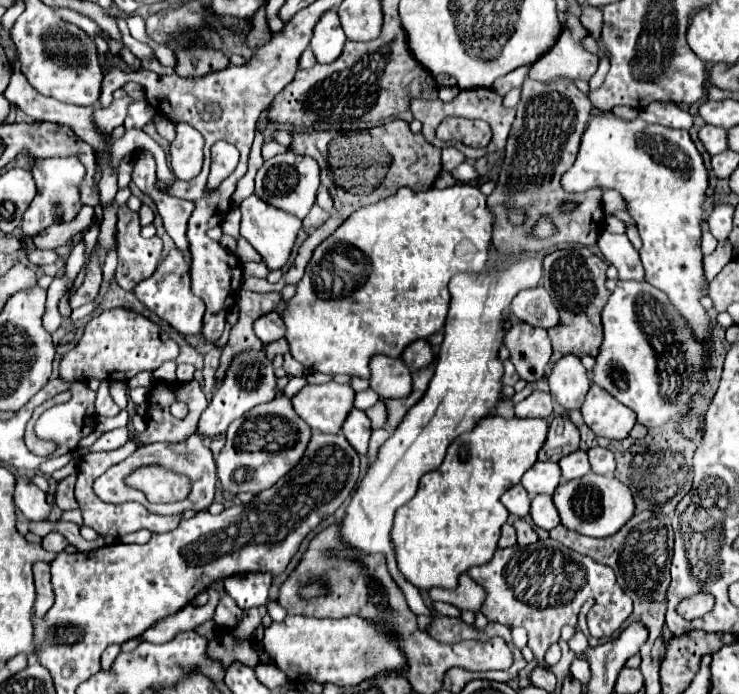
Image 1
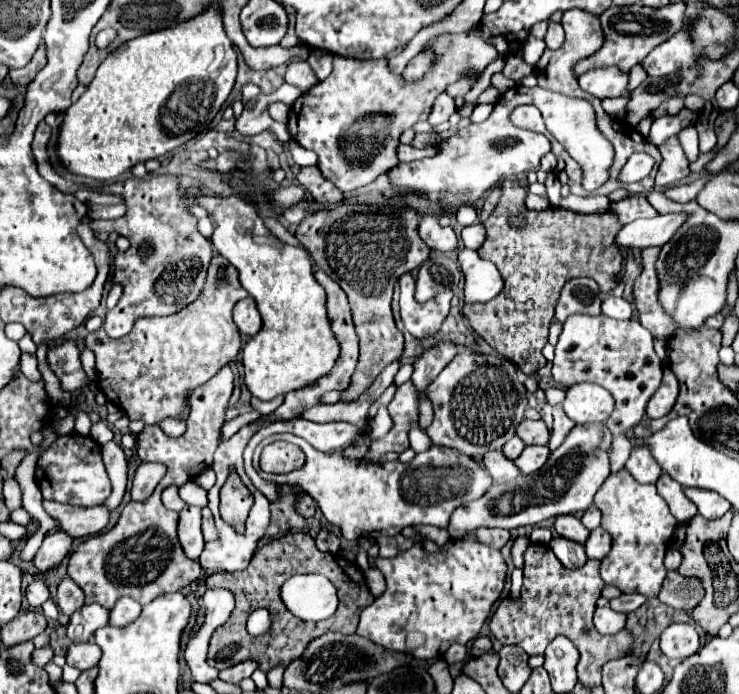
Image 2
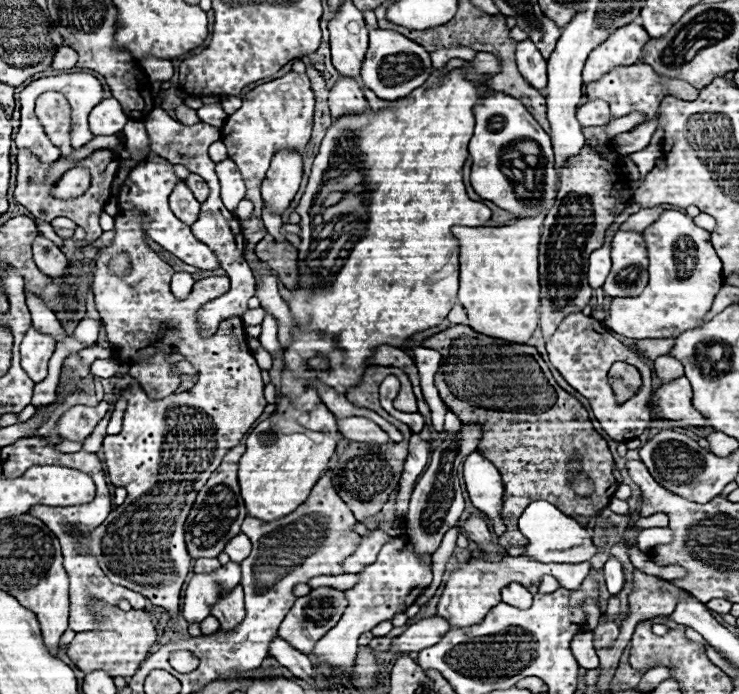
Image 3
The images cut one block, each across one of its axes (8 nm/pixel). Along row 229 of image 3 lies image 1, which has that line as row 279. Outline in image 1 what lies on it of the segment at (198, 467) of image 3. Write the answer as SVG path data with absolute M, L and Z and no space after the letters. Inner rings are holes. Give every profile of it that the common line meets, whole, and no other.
M126 206L118 210L116 246L118 268L116 282L122 288L134 288L136 282L154 274L162 256L162 240L158 236L146 240L141 236L139 215Z

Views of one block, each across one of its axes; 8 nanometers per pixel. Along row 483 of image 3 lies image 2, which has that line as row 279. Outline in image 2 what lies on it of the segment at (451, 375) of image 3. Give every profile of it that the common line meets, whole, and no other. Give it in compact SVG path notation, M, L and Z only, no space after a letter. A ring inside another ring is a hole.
M504 180L500 186L502 198L484 222L486 240L478 248L478 254L496 264L504 278L504 290L486 304L466 308L464 316L472 330L500 356L512 360L524 374L534 374L546 364L542 348L548 342L548 328L562 286L578 276L596 280L600 292L608 292L618 284L624 256L616 244L616 234L622 224L612 210L600 214L578 214L564 208L528 212L524 208L524 186L516 180ZM516 212L524 212L526 216L526 226L520 230L508 224L508 216Z

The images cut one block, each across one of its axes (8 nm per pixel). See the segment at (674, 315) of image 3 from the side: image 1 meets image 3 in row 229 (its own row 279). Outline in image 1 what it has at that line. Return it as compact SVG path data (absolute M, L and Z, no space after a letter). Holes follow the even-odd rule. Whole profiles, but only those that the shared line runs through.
M598 114L590 120L578 158L574 166L562 176L562 188L570 194L586 192L592 188L592 184L602 184L606 188L618 190L626 204L628 214L636 220L638 232L642 238L640 258L646 270L646 282L656 286L658 290L666 292L670 302L676 306L676 310L682 314L682 318L688 322L696 338L706 338L706 342L712 346L710 340L710 318L706 316L706 310L700 304L700 284L702 284L702 252L700 252L700 232L702 232L702 204L706 200L708 190L708 172L702 164L702 156L696 150L694 142L690 140L690 134L686 130L674 130L658 124L648 124L642 118L636 120L620 120L614 114Z

